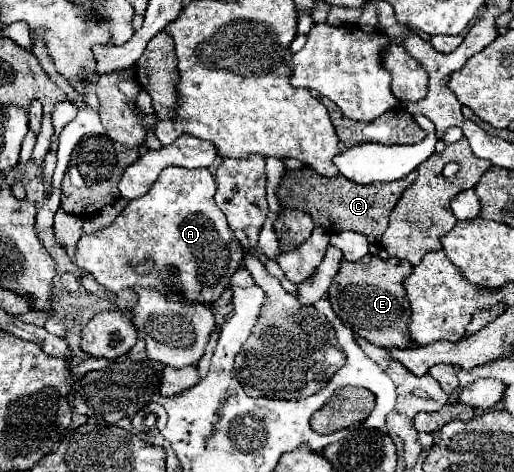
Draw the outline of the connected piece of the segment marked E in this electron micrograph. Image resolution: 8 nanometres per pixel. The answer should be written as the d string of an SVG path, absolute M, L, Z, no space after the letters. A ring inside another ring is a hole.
M366 255L354 263L342 261L336 277L328 289L328 301L334 313L342 319L346 327L350 327L356 335L378 347L398 347L406 349L412 345L408 337L408 321L410 321L410 305L406 299L406 289L402 285L404 277L412 271L408 261L400 259L380 259L378 255Z

